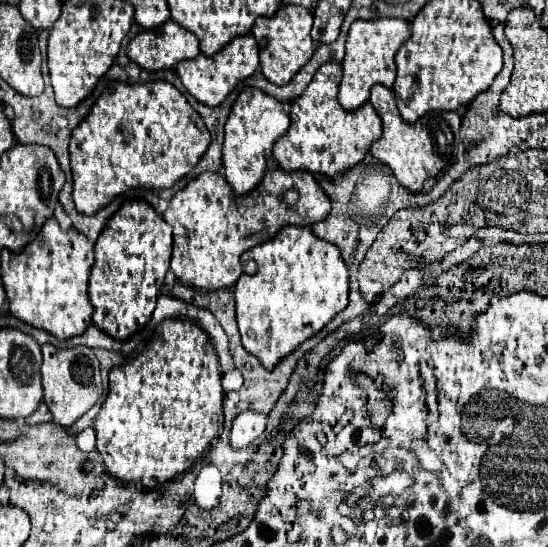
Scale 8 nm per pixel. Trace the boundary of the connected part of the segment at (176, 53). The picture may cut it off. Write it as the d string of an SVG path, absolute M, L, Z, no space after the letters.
M173 20L139 32L127 44L127 56L145 70L173 68L177 62L199 56L199 40Z

